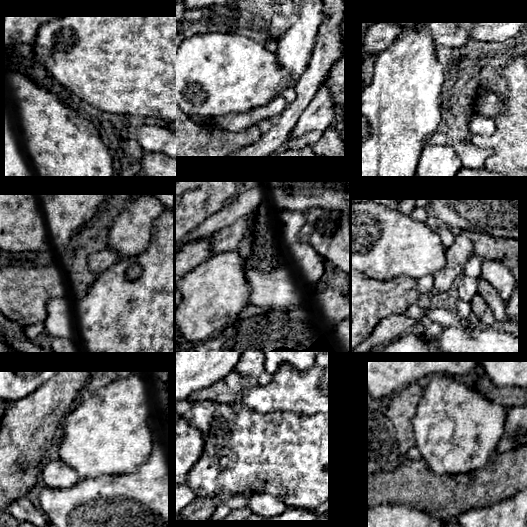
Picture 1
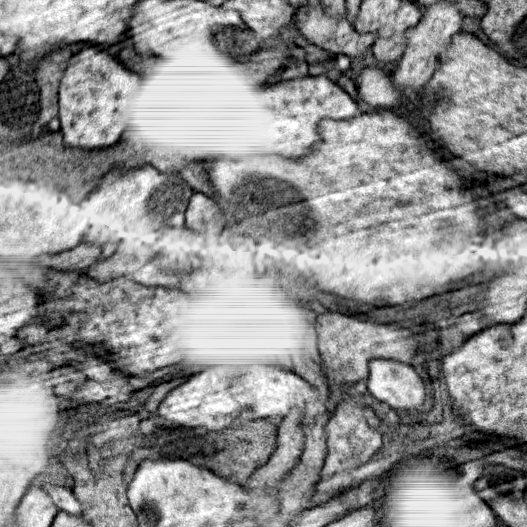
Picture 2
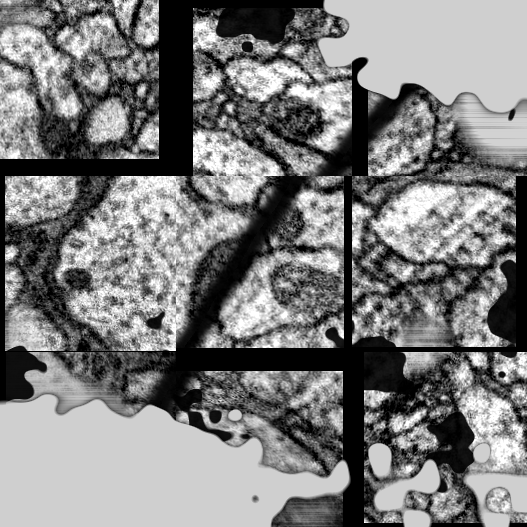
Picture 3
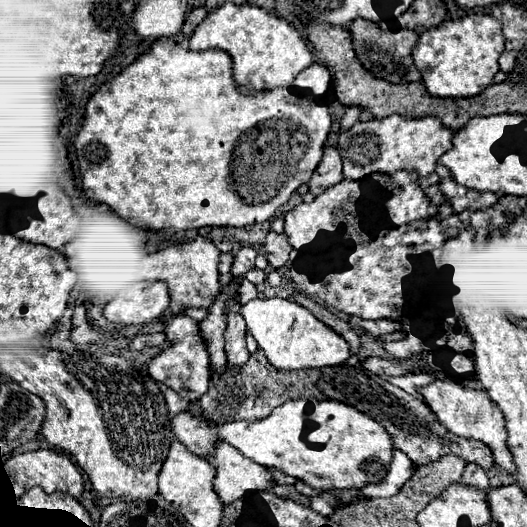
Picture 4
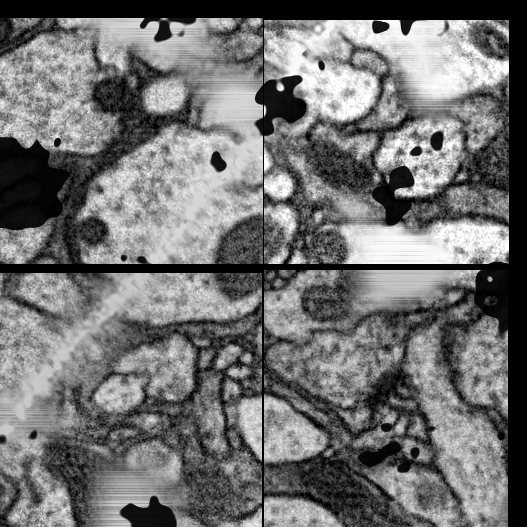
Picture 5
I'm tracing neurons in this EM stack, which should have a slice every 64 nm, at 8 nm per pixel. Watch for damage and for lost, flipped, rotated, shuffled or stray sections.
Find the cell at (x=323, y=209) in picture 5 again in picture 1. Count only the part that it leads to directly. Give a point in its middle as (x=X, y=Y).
(x=24, y=510)

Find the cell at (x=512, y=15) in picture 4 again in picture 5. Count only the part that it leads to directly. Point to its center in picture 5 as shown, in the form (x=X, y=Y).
(x=483, y=116)

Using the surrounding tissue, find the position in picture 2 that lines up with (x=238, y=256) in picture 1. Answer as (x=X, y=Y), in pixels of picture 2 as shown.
(x=377, y=511)

